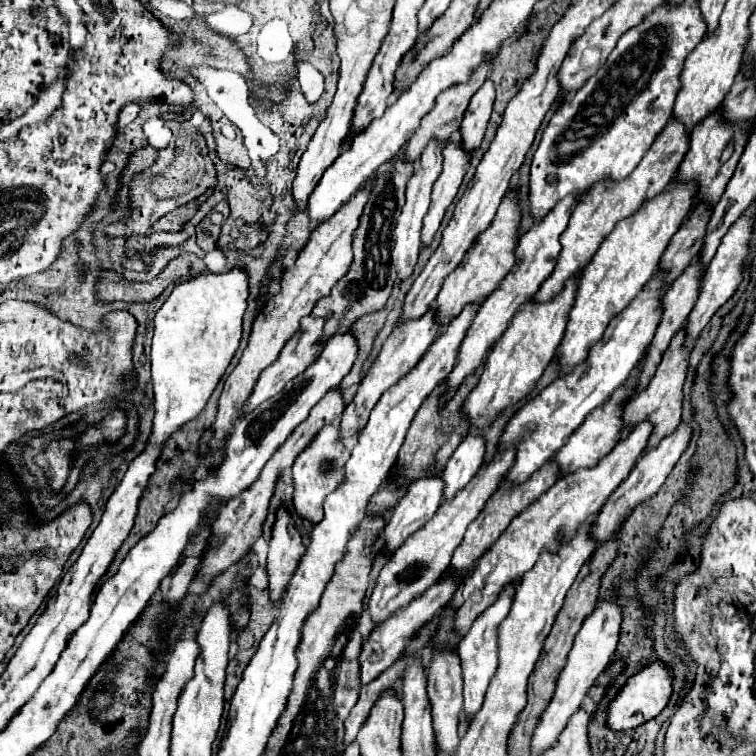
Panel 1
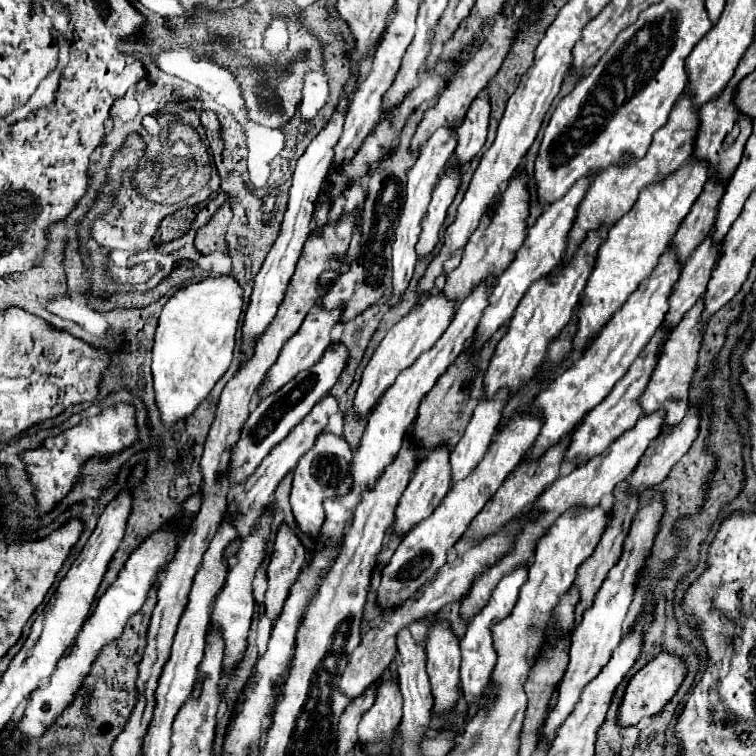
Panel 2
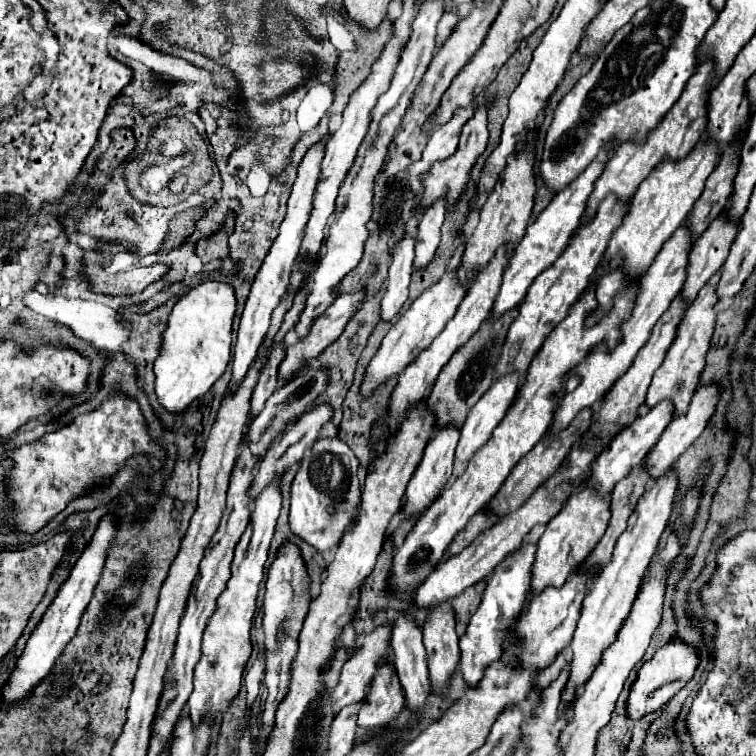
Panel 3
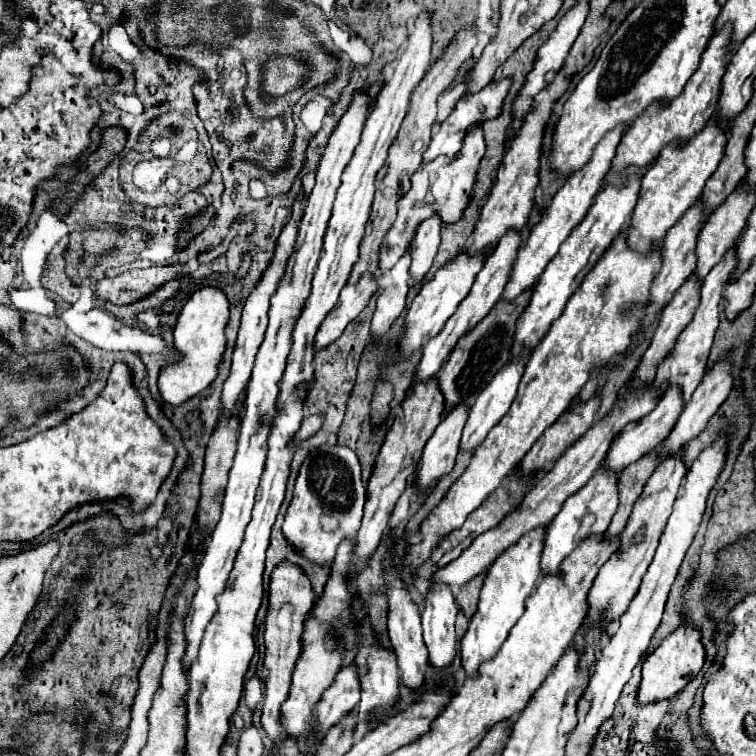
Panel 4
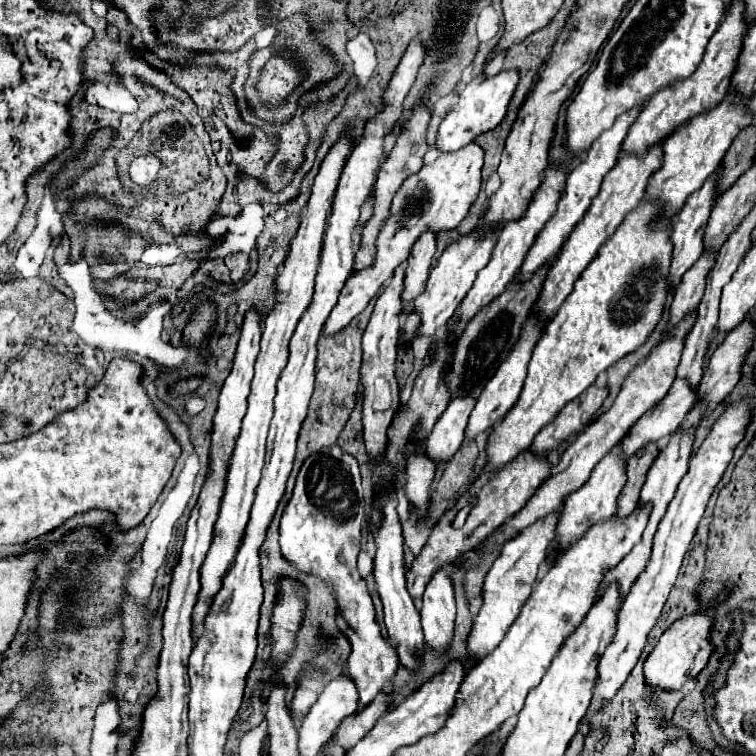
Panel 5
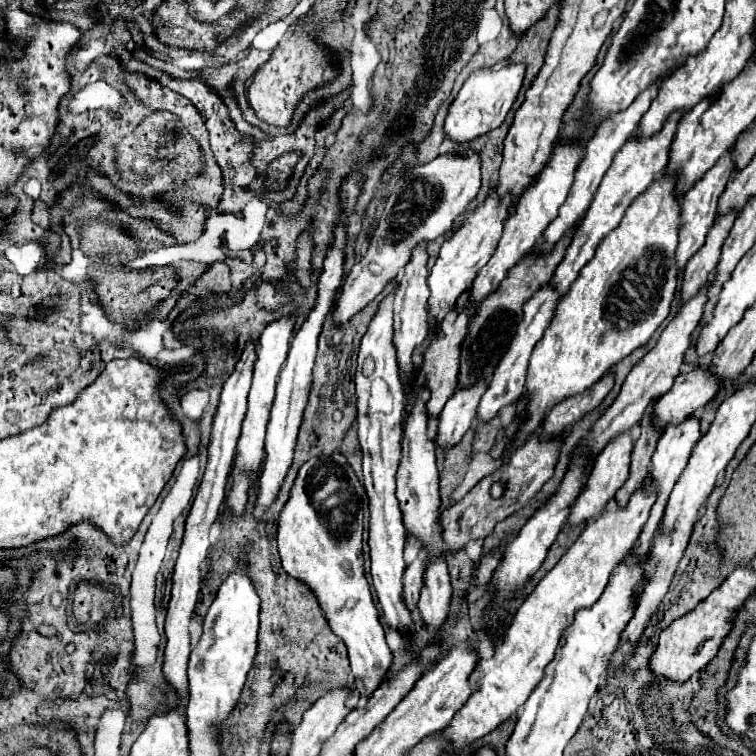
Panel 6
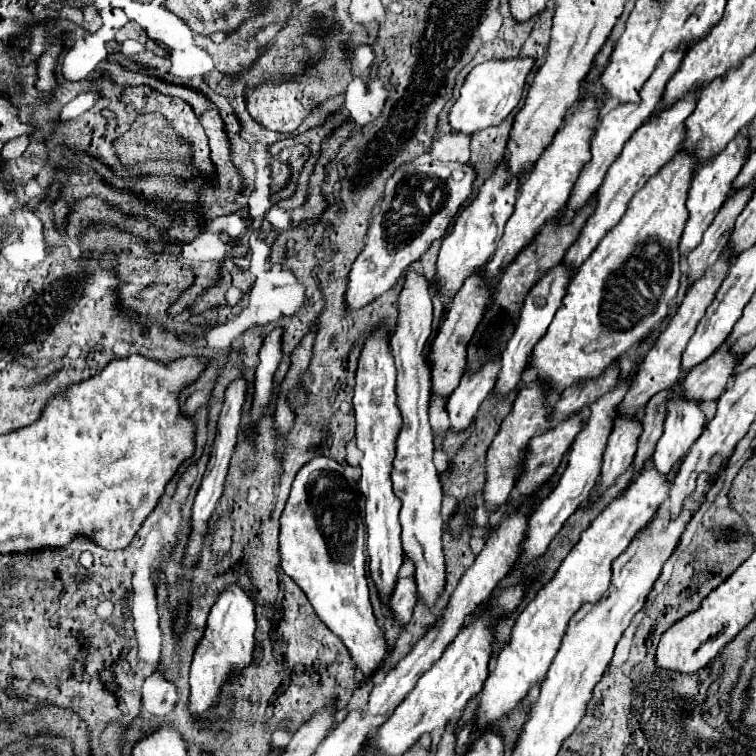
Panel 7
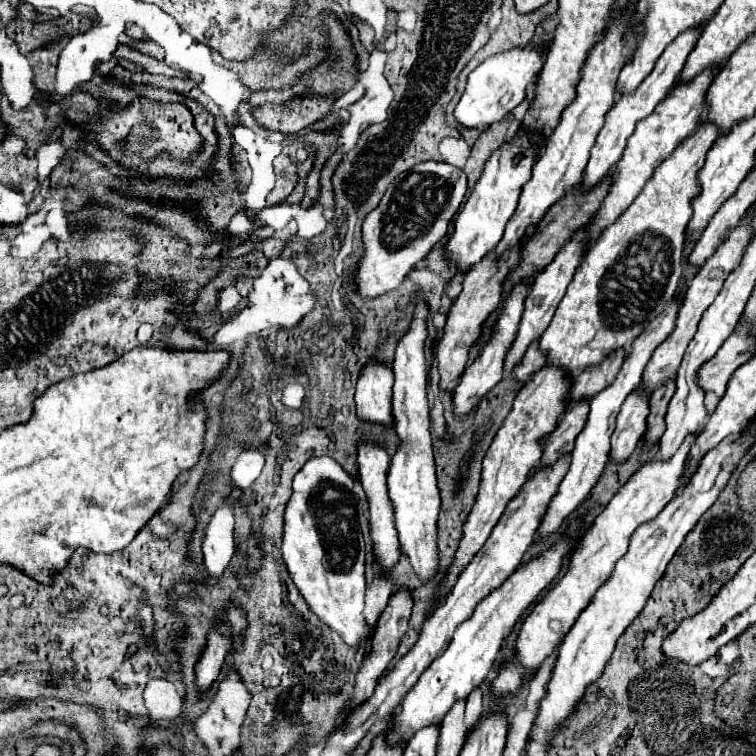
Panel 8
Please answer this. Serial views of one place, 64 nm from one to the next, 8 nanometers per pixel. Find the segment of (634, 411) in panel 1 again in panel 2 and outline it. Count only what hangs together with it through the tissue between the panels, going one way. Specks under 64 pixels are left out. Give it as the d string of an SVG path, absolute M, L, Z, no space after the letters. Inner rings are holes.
M698 300L688 310L688 316L684 316L684 320L670 332L670 336L662 348L658 366L652 372L652 378L650 378L644 394L638 398L638 404L644 410L644 414L654 414L658 410L664 410L664 426L666 428L676 426L688 412L688 386L690 386L690 380L696 370L696 360L698 360L698 350L700 350L702 330L704 330L704 326L700 324L700 308L702 308L702 300Z

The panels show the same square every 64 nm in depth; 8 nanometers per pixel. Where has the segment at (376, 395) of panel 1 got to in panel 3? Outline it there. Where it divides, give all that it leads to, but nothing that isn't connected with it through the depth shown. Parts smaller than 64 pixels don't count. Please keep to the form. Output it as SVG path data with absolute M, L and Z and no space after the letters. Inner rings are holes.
M456 272L444 274L434 286L430 286L420 298L412 302L412 306L400 316L400 320L390 328L390 332L384 336L380 350L370 360L364 380L360 386L360 396L370 398L378 386L382 386L390 376L400 374L408 364L412 364L422 350L426 350L432 340L446 328L446 324L452 320L458 304L466 296L466 284L460 284L456 280Z

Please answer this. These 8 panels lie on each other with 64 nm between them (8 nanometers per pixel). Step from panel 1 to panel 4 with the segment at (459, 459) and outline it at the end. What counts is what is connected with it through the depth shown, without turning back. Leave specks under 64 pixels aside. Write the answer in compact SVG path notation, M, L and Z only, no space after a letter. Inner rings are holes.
M522 360L508 362L492 378L492 384L488 384L488 388L480 392L480 396L476 398L474 406L468 412L468 422L464 426L460 440L462 452L472 452L474 448L478 448L488 436L488 432L504 418L504 414L508 412L510 404L516 398L522 372L524 372Z

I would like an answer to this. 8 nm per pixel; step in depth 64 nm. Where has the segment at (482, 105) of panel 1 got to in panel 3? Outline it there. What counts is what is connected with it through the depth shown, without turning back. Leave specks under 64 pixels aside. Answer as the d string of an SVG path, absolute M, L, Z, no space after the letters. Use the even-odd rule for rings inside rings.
M478 106L472 114L472 118L464 124L464 134L460 138L460 146L458 150L444 162L436 164L436 168L432 168L432 172L428 172L428 180L424 180L424 208L428 208L428 204L432 204L432 200L436 200L436 196L440 196L440 192L448 192L448 210L452 208L452 204L456 204L456 200L460 198L460 194L464 192L464 186L468 182L468 174L470 168L474 166L476 158L484 152L486 142L488 142L488 116L486 116L486 108Z

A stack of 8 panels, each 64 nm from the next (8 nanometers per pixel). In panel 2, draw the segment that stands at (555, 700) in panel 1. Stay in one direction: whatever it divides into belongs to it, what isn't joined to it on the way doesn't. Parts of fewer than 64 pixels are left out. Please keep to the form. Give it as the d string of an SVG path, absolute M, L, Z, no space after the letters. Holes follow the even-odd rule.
M654 496L652 502L644 508L640 508L632 520L630 526L630 534L624 540L624 552L618 560L618 564L608 572L604 584L600 586L592 608L588 608L582 616L582 622L574 628L572 632L572 646L570 646L570 664L562 676L560 688L558 688L558 702L556 706L548 712L544 726L540 730L540 740L548 740L552 738L552 732L558 732L558 728L564 724L564 720L568 718L568 714L574 710L574 706L580 700L580 694L584 690L584 686L594 680L600 670L608 664L614 648L620 644L622 640L622 624L626 618L626 612L630 608L632 596L634 596L634 584L636 584L636 572L644 566L644 560L652 548L660 518L662 518L662 500L660 496Z

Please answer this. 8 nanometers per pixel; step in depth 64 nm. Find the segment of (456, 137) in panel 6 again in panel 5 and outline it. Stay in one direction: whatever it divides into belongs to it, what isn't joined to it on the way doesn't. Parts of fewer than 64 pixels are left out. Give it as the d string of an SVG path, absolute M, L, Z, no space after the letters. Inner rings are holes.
M502 70L500 74L488 76L488 78L476 76L460 94L456 106L442 120L438 134L436 134L436 150L438 152L456 152L462 146L466 146L470 140L476 140L482 132L496 128L496 124L500 124L500 120L506 114L506 108L514 94L516 82L518 82L518 72L514 72L514 70Z

